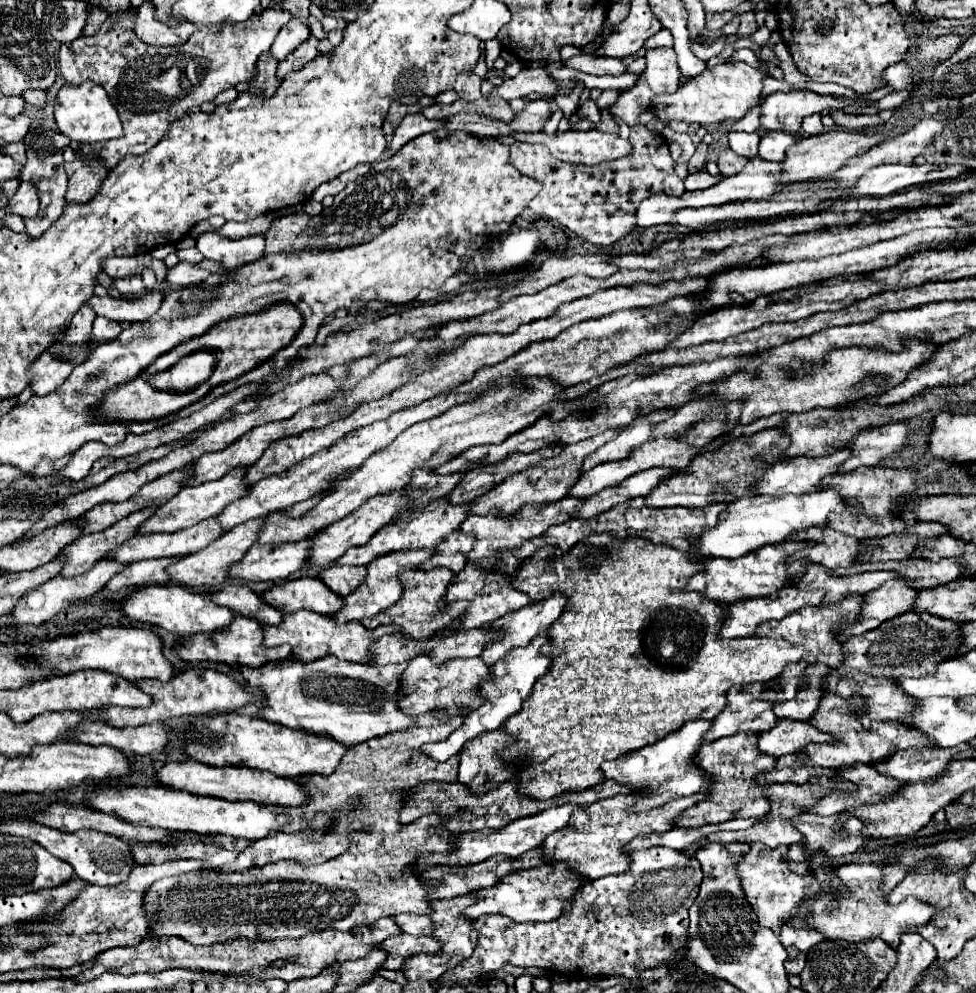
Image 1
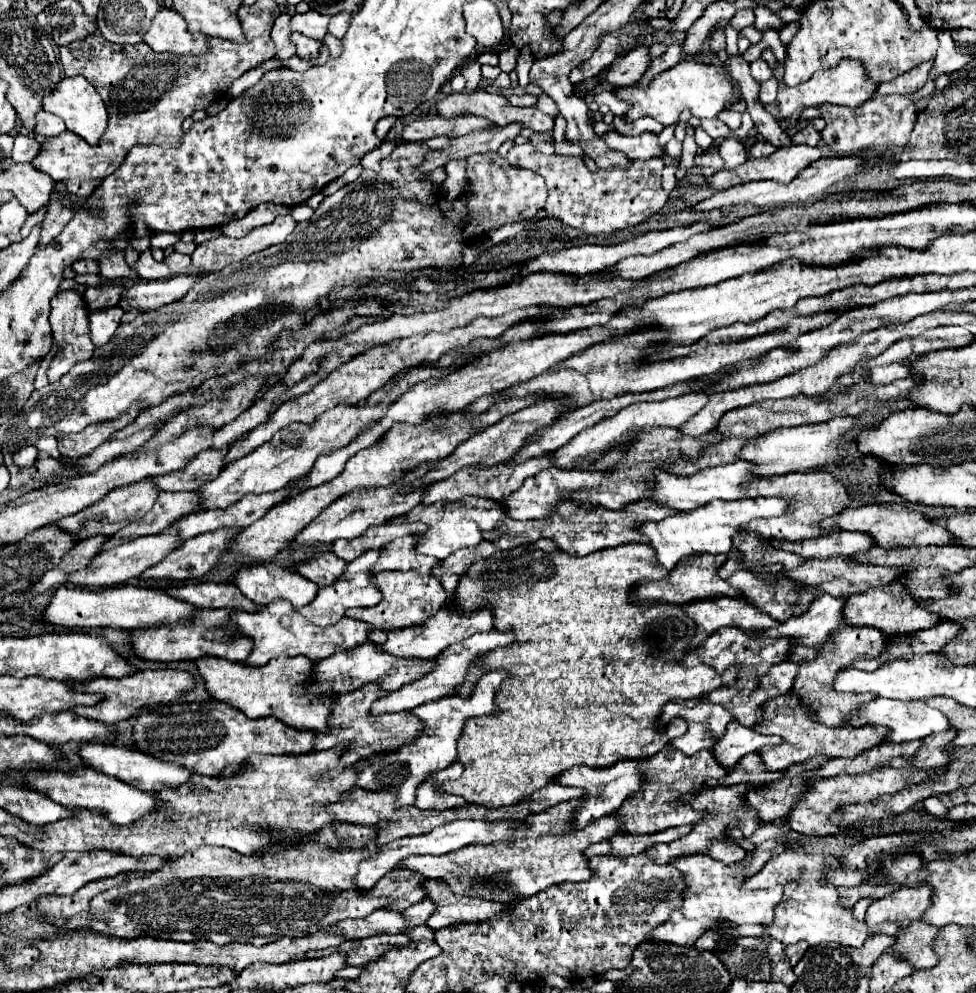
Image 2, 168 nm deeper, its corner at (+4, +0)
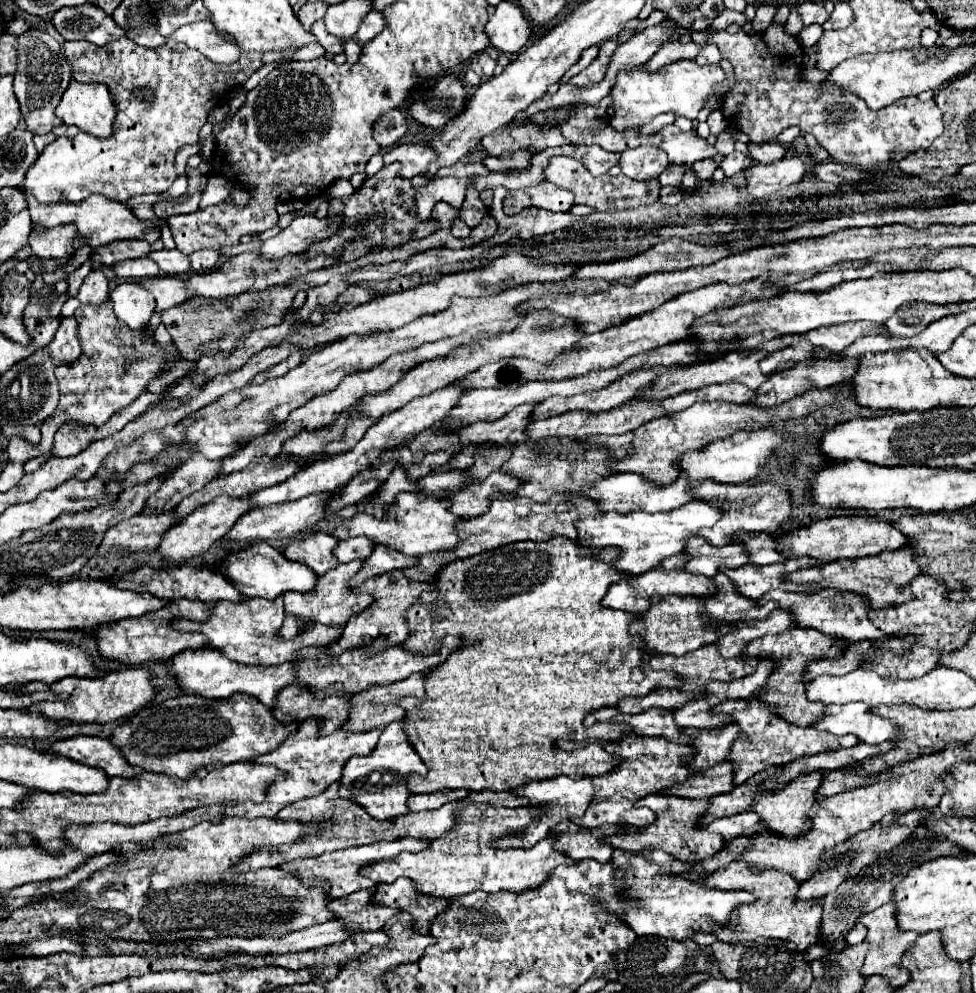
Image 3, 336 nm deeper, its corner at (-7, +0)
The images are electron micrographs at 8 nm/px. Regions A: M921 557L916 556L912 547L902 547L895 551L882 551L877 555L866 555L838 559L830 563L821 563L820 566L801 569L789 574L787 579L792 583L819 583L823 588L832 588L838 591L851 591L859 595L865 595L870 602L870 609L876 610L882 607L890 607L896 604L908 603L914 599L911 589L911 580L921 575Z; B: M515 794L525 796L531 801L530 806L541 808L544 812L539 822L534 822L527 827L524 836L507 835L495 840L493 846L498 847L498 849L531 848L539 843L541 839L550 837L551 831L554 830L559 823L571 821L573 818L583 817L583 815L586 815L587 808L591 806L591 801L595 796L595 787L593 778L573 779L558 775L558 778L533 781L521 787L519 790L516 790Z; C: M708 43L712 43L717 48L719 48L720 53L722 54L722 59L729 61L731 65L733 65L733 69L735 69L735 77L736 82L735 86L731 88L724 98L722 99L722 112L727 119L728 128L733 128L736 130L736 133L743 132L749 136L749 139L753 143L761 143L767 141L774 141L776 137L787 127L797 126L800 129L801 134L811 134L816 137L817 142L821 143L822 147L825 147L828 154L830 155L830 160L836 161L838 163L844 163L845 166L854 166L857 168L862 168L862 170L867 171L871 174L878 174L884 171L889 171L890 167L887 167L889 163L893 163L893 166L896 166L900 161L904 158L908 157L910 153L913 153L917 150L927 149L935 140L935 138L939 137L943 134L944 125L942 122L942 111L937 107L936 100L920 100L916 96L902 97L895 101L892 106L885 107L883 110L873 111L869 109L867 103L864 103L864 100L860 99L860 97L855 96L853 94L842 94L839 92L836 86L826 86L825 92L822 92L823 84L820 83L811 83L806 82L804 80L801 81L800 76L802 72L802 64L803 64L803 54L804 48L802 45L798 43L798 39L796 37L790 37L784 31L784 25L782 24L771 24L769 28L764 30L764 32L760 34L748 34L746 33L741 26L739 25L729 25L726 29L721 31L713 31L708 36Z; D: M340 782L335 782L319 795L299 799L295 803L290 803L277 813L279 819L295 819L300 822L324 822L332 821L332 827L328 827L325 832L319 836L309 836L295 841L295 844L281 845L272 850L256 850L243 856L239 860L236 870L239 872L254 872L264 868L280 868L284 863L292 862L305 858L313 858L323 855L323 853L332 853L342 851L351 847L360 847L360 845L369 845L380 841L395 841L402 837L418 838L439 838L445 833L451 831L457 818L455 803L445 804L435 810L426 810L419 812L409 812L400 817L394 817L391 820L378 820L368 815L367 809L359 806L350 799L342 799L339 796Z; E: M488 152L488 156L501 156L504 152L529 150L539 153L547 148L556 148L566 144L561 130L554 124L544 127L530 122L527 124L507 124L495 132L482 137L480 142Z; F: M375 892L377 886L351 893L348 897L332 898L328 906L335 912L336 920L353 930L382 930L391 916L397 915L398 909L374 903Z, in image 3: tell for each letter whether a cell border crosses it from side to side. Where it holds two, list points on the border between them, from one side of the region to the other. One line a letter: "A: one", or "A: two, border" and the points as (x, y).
A: one
B: one
C: one
D: one
E: one
F: one

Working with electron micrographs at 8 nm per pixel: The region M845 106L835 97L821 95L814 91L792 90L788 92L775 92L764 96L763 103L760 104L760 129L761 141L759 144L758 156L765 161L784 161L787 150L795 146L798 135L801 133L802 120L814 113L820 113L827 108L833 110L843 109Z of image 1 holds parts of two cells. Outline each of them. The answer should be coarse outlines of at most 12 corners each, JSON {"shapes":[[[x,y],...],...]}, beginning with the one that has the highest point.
{"shapes":[[[792,90],[764,96],[760,134],[798,136],[802,120],[827,108],[835,97]],[[785,131],[761,134],[758,156],[784,161],[798,136]]]}

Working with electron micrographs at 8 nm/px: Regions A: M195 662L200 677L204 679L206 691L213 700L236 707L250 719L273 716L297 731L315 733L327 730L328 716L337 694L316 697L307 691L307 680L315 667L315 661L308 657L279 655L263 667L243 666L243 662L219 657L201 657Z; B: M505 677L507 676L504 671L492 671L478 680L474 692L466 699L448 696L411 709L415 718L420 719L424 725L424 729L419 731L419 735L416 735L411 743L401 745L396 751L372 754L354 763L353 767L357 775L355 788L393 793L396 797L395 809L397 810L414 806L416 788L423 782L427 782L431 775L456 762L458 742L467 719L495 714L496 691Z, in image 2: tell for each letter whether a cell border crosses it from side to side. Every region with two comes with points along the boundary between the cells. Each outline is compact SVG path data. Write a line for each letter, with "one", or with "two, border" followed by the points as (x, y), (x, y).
A: one
B: one

